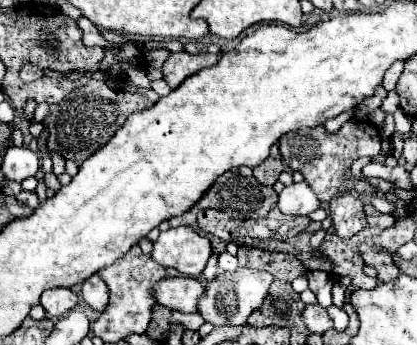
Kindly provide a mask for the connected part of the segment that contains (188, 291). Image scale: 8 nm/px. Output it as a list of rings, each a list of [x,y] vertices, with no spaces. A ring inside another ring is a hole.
[[[164,278],[154,286],[156,302],[178,312],[198,312],[198,300],[206,294],[204,284],[194,278]]]

